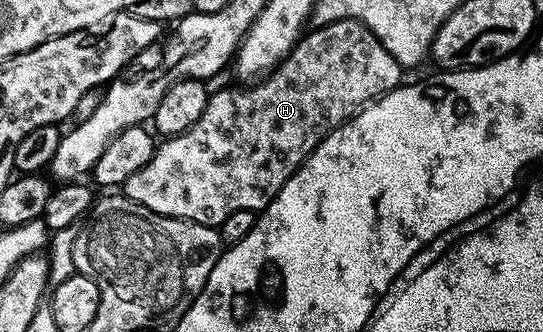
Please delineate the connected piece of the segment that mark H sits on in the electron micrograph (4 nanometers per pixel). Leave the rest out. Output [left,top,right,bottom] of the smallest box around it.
[124,20,404,226]

